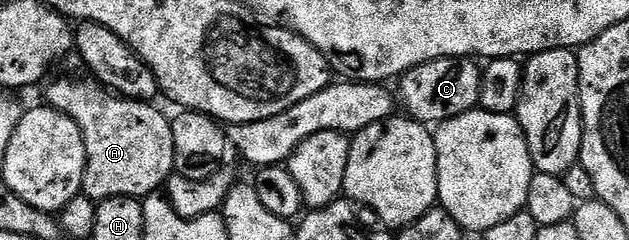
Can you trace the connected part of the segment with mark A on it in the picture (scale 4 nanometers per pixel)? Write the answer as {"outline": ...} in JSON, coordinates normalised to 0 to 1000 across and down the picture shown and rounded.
{"outline":[[[110,358],[107,367],[100,367],[94,383],[94,413],[89,425],[84,425],[86,446],[97,463],[99,475],[107,479],[111,496],[114,496],[124,533],[129,542],[129,563],[132,567],[132,600],[135,604],[135,729],[132,733],[132,767],[129,771],[129,788],[132,796],[134,821],[146,825],[149,846],[157,846],[165,833],[165,825],[216,825],[219,833],[229,829],[229,808],[237,808],[242,792],[250,792],[256,771],[261,767],[262,754],[269,742],[269,721],[275,708],[275,671],[285,658],[281,638],[281,604],[278,600],[278,583],[275,579],[275,529],[272,521],[270,496],[262,492],[250,492],[245,508],[224,508],[224,496],[231,467],[216,421],[207,417],[191,417],[184,396],[180,396],[173,383],[165,383],[167,392],[161,396],[154,375],[141,375],[132,358],[126,358],[121,375]]]}

